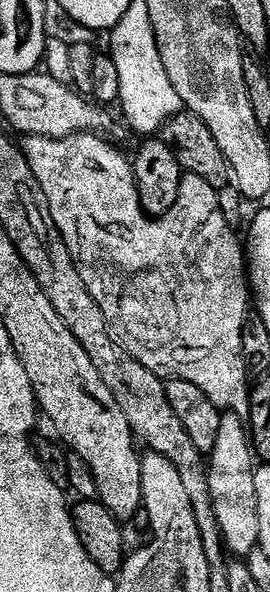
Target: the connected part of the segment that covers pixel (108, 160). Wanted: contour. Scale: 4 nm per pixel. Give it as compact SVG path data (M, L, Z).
M76 132L73 136L64 136L56 140L50 136L27 136L23 140L23 151L27 162L33 171L33 177L39 182L43 194L49 203L51 218L63 238L67 242L67 250L79 270L79 274L86 284L91 298L99 302L99 310L103 310L105 322L109 325L116 341L122 348L126 348L147 370L156 376L170 380L186 380L195 382L215 406L225 412L245 418L249 415L249 393L251 391L251 373L245 367L243 358L243 322L251 311L251 289L249 287L249 273L247 271L247 252L243 247L243 240L236 236L234 225L227 222L221 209L221 197L199 174L185 172L181 177L181 193L171 210L167 214L156 218L145 215L141 208L141 199L137 189L137 179L133 173L130 157L124 156L113 144L105 141L104 135L95 132Z

